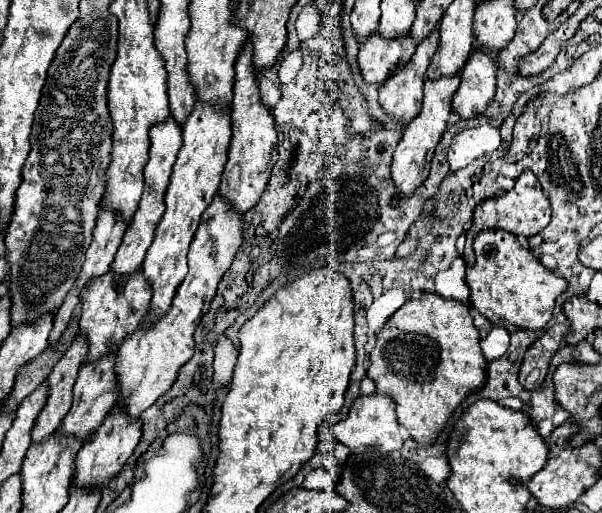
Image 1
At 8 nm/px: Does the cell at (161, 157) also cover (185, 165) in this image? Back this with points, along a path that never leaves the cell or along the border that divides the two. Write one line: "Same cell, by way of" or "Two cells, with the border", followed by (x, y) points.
Two cells, with the border (154, 239), (156, 228), (165, 212), (164, 198), (169, 179), (172, 175), (178, 152), (183, 144), (181, 127)

